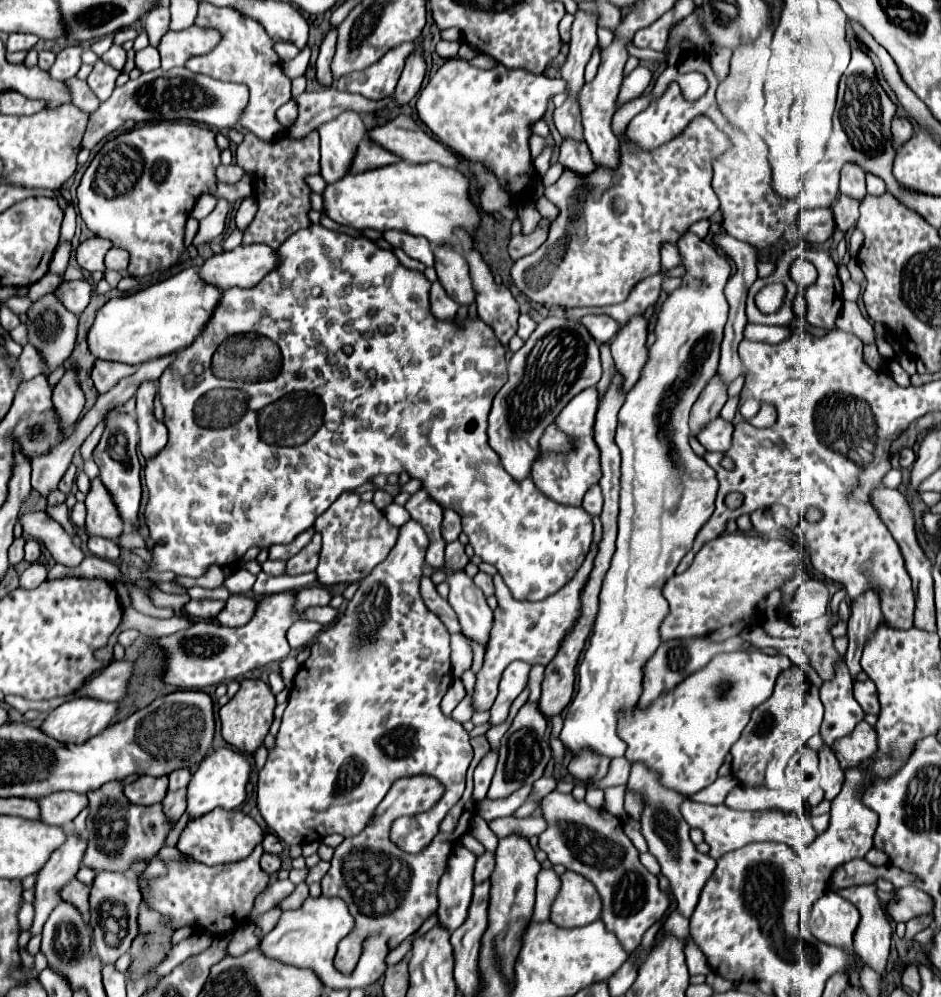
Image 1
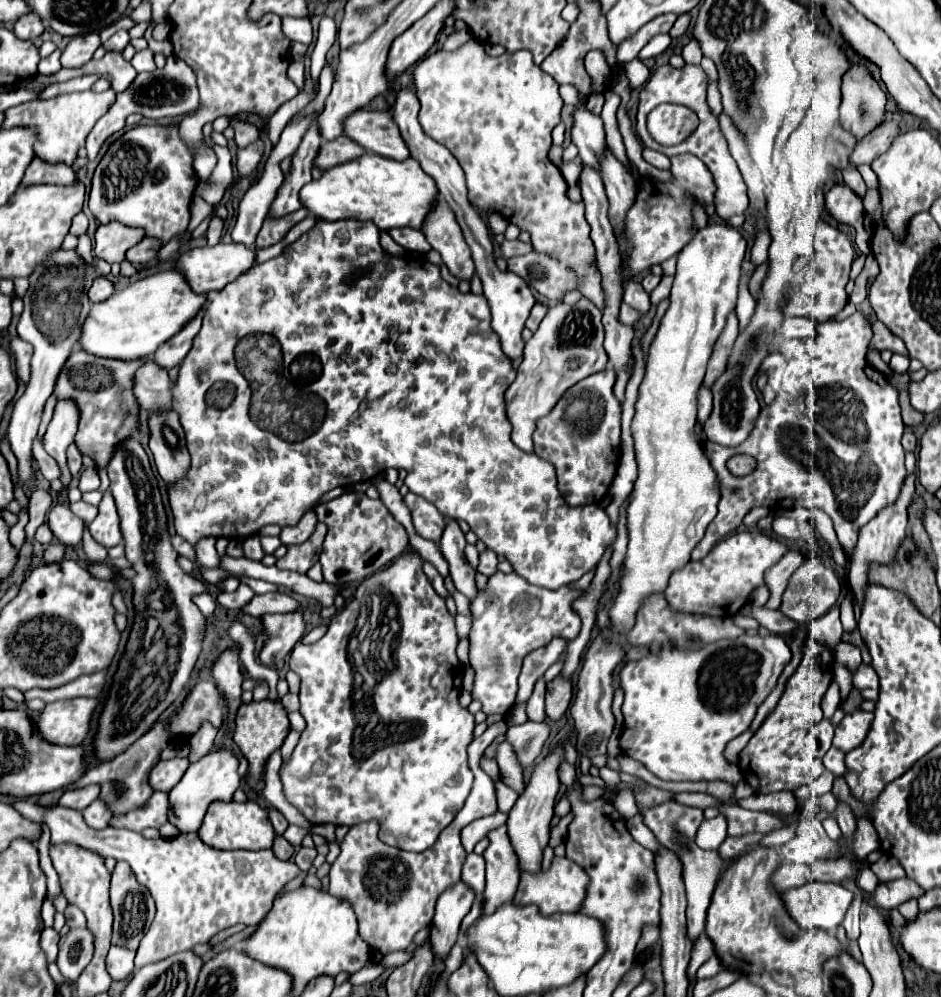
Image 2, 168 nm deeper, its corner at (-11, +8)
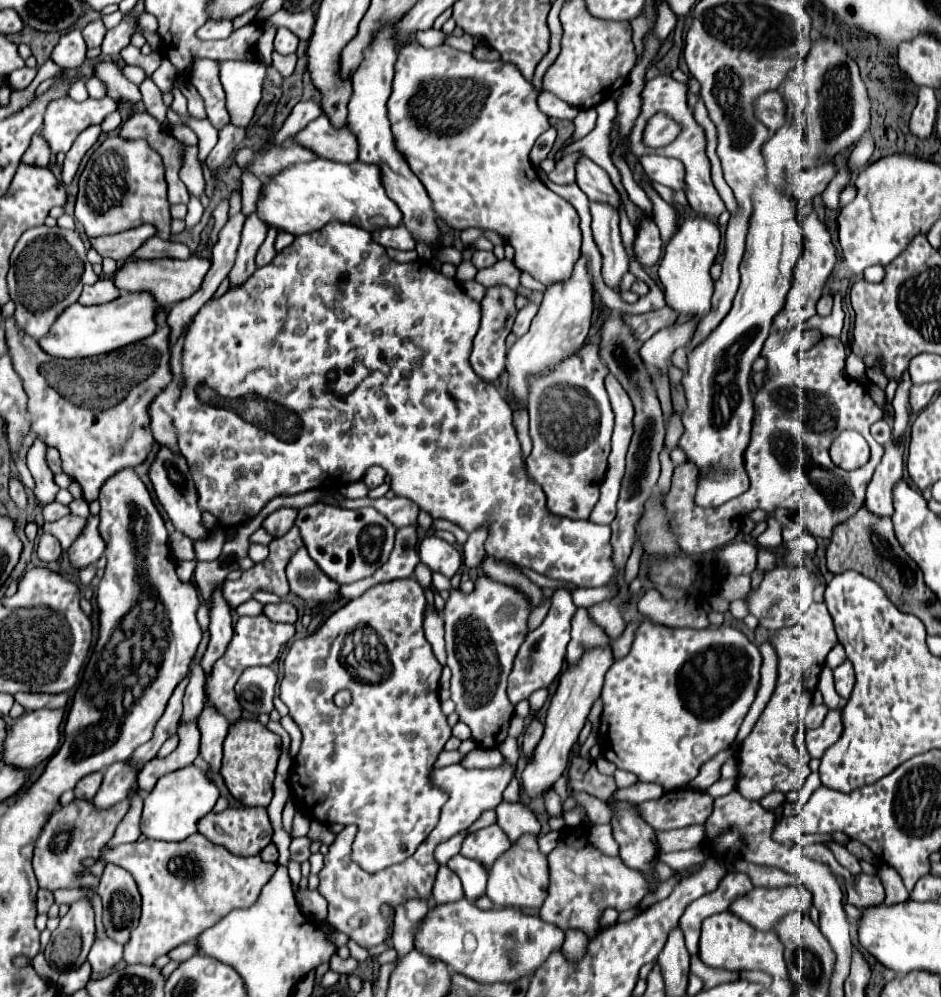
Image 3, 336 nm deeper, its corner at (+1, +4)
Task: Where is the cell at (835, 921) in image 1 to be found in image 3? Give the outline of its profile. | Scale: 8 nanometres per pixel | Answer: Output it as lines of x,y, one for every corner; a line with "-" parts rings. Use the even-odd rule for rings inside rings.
788,885
780,889
756,887
748,895
734,901
730,911
760,931
774,931
780,917
794,911
810,915
810,907
812,893
800,885

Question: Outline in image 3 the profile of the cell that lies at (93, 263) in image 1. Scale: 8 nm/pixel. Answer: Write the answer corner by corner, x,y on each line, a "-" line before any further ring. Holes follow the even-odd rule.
140,225
116,235
102,235
90,239
92,249
96,249
102,257
114,259
114,261
126,261
148,237
152,237
156,231
152,225

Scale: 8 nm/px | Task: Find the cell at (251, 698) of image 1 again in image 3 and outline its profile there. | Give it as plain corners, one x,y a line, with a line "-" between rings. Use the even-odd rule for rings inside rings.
238,719
236,723
232,723
224,741
224,759
220,769
232,797
246,807
268,807
272,801
272,779
280,753
280,735
268,731
262,723
252,719

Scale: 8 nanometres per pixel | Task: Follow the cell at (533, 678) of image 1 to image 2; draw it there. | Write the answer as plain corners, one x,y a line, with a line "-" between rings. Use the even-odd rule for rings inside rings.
540,679
534,687
534,693
532,697
526,701
526,713
528,713
528,719
530,721
544,721
546,719
546,713
544,713
544,691
546,691
546,683
544,679

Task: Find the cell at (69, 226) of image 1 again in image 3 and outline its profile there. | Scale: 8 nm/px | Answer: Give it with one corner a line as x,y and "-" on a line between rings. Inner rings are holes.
36,133
32,137
32,143
26,149
22,161
26,165
36,165
36,167
48,167
50,165
50,149
48,149
48,145
44,145
44,139
40,137
40,133

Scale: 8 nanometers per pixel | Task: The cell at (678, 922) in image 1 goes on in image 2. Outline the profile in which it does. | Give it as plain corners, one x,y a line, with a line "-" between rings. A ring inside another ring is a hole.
700,935
698,943
694,945
690,965
688,965
688,977
690,977
692,981
696,981
696,971
698,971
698,967
700,967
708,957
712,957
712,953
714,953
712,941
710,941
706,935

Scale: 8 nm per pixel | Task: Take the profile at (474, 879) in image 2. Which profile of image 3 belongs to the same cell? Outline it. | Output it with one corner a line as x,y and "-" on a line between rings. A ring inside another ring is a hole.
442,865
438,869
438,877
432,889
432,899
436,903
452,903
452,901
460,901
464,899
464,889
460,879
456,877
456,873
452,873
448,869
448,865

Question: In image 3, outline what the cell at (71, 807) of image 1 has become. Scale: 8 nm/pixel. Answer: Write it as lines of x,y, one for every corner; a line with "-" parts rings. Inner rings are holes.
92,773
84,779
80,779
80,783
74,787
74,797
90,801
96,795
96,789
100,787
100,781
102,781
102,773

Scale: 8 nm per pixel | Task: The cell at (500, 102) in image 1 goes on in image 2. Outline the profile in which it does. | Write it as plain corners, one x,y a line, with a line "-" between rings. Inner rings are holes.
474,39
452,53
440,49
418,61
412,73
412,81
414,93
420,101
418,121
424,133
450,149
450,153
460,163
466,175
470,203
480,211
496,211
506,221
518,225
520,231
528,231
534,251
550,255
572,269
580,279
578,291
602,309
604,291
600,287
600,273
594,263
596,255
588,233
588,221
584,217
584,205
568,199
568,185
560,175
560,169
548,159
552,145
550,133
560,123
560,109
564,105
558,95
558,83
538,65
534,65
532,53
516,51
490,57

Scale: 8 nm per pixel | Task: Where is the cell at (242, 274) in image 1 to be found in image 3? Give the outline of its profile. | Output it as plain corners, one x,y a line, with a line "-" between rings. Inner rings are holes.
192,255
188,259
162,257
162,259
150,259
150,261
128,261
122,265
122,269
118,269
114,283
122,291
148,291
156,297
160,307
170,307
172,303
188,299
198,291
210,265
212,265
210,259
198,257
198,255

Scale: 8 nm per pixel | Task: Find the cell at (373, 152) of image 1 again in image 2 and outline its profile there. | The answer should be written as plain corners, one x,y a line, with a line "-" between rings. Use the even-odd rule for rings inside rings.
336,137
336,141
324,141
324,145
320,145
320,153
316,155
314,167
318,169
330,169
336,165
342,165
346,161
352,161
356,157
360,157
364,153
364,149
360,145
356,145
354,141
348,141
348,137

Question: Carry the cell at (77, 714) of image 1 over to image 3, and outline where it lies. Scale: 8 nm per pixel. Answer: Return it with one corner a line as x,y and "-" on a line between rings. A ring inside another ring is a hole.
38,709
24,713
14,727
8,731
8,741
6,741
6,761
22,767
22,769
34,769
36,765
48,761
60,747
60,725
64,721
66,709

